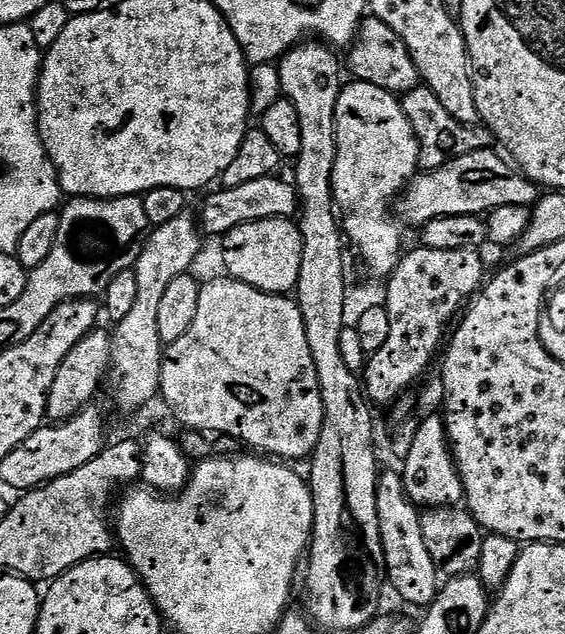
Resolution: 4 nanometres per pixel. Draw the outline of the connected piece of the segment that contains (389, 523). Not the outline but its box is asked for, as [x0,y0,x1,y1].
[377,471,439,610]

